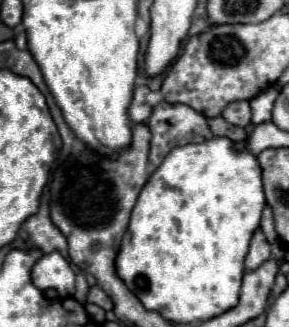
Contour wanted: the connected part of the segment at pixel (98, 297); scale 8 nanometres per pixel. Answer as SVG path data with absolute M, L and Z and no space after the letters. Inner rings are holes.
M95 285L93 289L89 289L89 299L87 301L91 301L91 303L95 303L95 305L99 305L99 307L103 307L105 311L111 311L113 309L113 303L111 303L111 297L99 287L99 285Z

